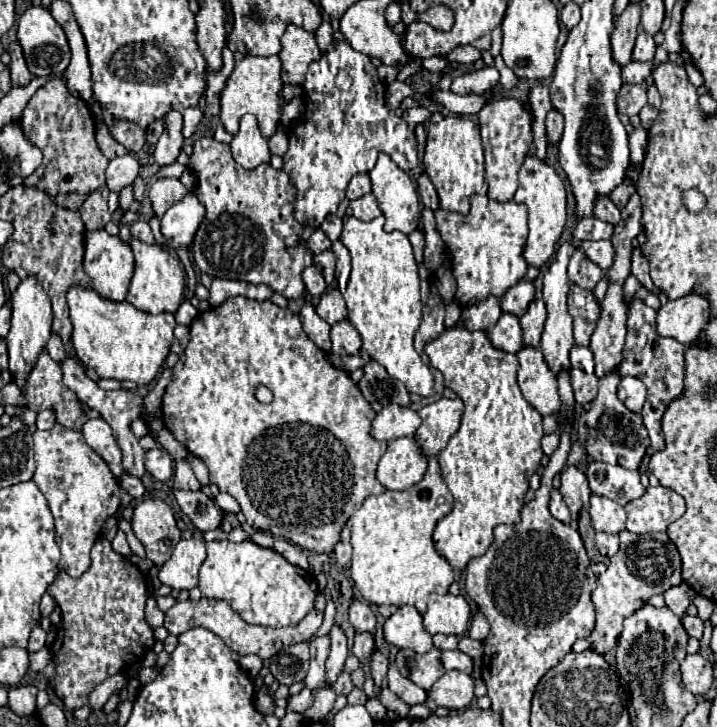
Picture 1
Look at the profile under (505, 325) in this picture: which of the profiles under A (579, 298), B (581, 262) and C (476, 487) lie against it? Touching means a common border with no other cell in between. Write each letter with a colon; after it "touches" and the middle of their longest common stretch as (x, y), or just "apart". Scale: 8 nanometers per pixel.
A: apart
B: apart
C: touches (499, 348)

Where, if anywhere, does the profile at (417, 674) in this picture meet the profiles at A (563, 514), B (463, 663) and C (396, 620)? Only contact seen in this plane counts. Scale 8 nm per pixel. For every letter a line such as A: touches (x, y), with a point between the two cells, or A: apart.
A: apart
B: touches (442, 662)
C: touches (415, 650)

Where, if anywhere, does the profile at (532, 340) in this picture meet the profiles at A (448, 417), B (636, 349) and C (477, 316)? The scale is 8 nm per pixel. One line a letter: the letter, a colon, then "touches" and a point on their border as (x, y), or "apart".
A: apart
B: apart
C: apart

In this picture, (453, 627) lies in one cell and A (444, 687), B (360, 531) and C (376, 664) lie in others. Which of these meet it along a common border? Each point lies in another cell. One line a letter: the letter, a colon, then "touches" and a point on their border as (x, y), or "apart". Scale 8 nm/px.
A: apart
B: touches (428, 598)
C: apart

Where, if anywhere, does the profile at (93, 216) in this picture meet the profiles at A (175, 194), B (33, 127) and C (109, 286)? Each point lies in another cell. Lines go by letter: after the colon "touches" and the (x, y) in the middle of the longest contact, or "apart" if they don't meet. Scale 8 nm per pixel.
A: apart
B: touches (95, 189)
C: touches (94, 230)

